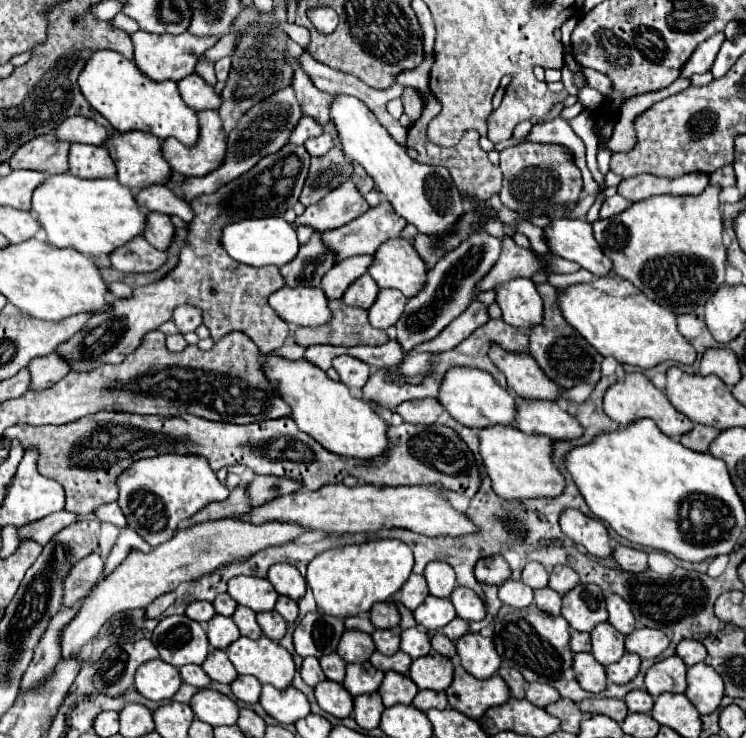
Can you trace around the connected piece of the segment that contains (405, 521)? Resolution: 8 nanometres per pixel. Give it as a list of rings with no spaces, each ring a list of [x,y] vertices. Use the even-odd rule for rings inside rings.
[[[324,485],[316,491],[294,491],[290,495],[274,497],[266,505],[254,507],[250,513],[242,517],[234,517],[248,523],[296,523],[310,531],[324,531],[326,535],[344,535],[344,533],[364,533],[364,531],[378,531],[378,529],[392,529],[404,527],[428,537],[438,535],[464,535],[474,533],[474,523],[464,515],[452,509],[452,505],[438,493],[436,487],[376,487],[376,485],[358,485],[346,487],[338,485]]]

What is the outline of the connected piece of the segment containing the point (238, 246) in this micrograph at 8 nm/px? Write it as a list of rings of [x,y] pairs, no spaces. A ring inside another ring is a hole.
[[[252,217],[252,219],[228,223],[222,227],[220,243],[232,259],[252,267],[264,267],[264,265],[282,267],[296,257],[300,247],[296,239],[296,229],[290,223],[286,223],[282,217],[258,217],[258,219]]]

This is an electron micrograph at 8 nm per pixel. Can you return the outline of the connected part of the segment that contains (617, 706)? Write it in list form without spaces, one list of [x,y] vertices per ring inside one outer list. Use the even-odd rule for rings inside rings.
[[[590,697],[590,699],[584,699],[580,703],[580,709],[582,713],[600,713],[600,715],[608,715],[612,717],[614,721],[622,721],[626,715],[628,715],[628,707],[622,699],[606,699],[606,697]]]

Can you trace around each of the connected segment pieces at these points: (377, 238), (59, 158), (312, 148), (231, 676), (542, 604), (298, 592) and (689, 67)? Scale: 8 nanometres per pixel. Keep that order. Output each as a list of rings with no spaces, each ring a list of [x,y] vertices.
[[[384,199],[378,207],[372,207],[362,217],[350,221],[350,225],[344,225],[340,229],[332,229],[332,231],[322,233],[322,241],[332,253],[336,253],[338,261],[342,261],[346,257],[354,257],[354,255],[372,255],[386,239],[398,237],[404,227],[406,227],[406,221],[402,221],[398,217],[398,213],[394,213],[392,205]]]
[[[52,135],[34,137],[26,145],[20,145],[10,157],[12,169],[34,169],[44,173],[64,173],[68,171],[68,149],[70,143],[58,141]]]
[[[322,133],[322,135],[312,137],[312,139],[308,139],[304,143],[304,147],[308,149],[310,155],[324,155],[324,153],[328,153],[332,149],[332,145],[334,143],[332,143],[332,135],[330,133]]]
[[[212,649],[208,653],[206,661],[202,663],[202,669],[208,673],[210,679],[220,681],[220,683],[232,683],[238,675],[234,665],[228,661],[226,651],[220,651],[220,649]]]
[[[550,587],[544,589],[536,589],[534,591],[534,603],[538,605],[538,609],[542,609],[544,613],[550,615],[560,615],[560,607],[562,607],[562,595],[556,593]]]
[[[280,563],[280,565],[272,565],[268,571],[268,581],[274,585],[274,589],[280,595],[286,595],[294,601],[302,599],[306,593],[306,581],[304,577],[298,573],[296,567]]]
[[[716,33],[714,37],[706,39],[702,45],[698,45],[698,49],[690,55],[690,61],[686,61],[686,65],[682,65],[682,73],[680,77],[690,77],[694,73],[706,73],[710,71],[718,51],[720,51],[720,45],[724,43],[724,33]]]

